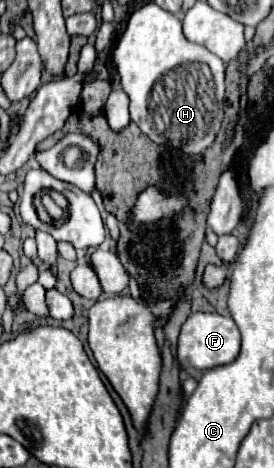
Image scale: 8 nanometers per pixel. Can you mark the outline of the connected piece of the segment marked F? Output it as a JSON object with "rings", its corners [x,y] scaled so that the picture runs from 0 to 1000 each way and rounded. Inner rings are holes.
{"rings":[[[704,667],[661,697],[653,735],[646,735],[646,769],[668,786],[726,786],[726,791],[836,778],[872,756],[872,731],[880,731],[872,705],[843,679],[807,675],[792,667],[777,671]]]}

